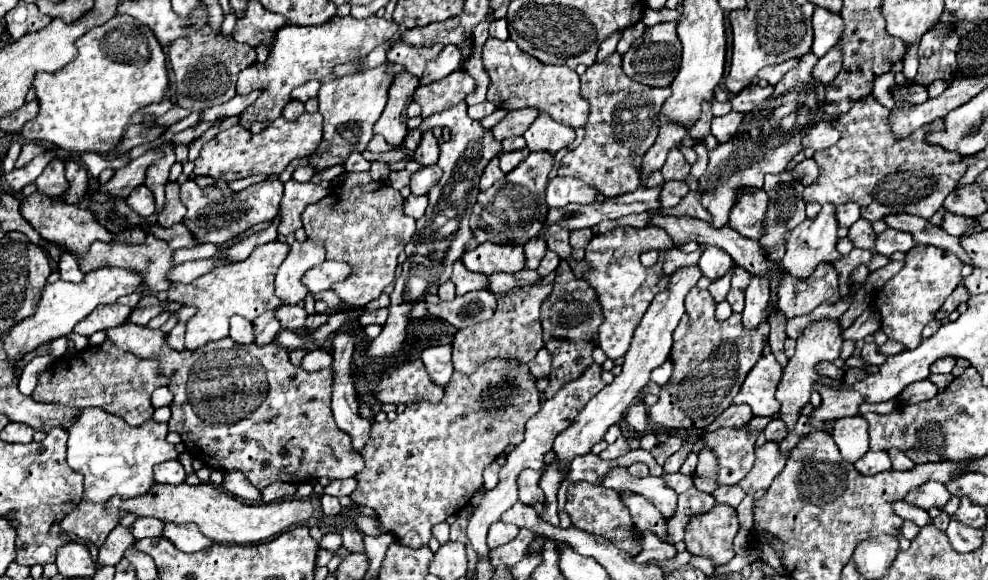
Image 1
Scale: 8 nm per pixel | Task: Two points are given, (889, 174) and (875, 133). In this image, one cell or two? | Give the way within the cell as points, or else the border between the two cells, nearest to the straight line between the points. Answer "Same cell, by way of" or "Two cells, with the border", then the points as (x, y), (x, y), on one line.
Same cell, by way of (880, 155)

